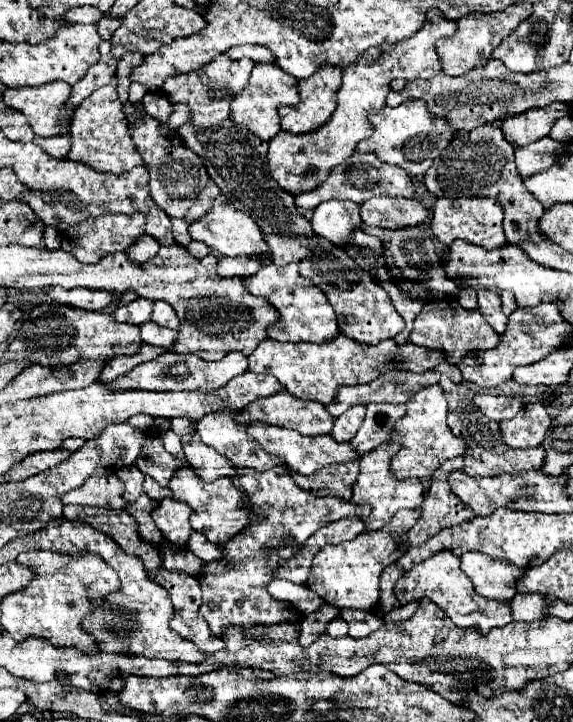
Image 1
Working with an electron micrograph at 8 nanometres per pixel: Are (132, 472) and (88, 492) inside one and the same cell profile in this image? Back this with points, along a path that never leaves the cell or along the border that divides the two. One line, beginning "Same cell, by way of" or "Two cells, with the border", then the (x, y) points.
Two cells, with the border (116, 474), (116, 476), (119, 477), (121, 481), (123, 481), (124, 494), (125, 497), (129, 500)

